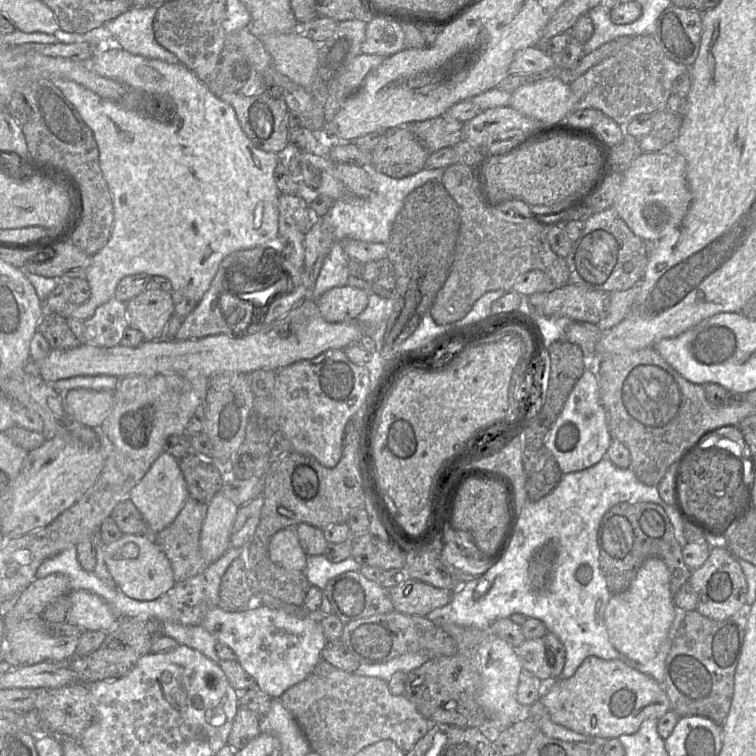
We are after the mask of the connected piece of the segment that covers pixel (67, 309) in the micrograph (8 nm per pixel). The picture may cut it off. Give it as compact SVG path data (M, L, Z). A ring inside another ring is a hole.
M117 46L100 48L90 59L84 60L83 62L87 63L88 69L94 71L98 75L115 80L125 85L128 89L141 93L146 99L146 102L143 102L143 110L127 109L118 103L101 98L77 82L68 79L52 80L68 101L75 106L82 119L93 131L99 149L100 168L112 195L114 211L113 227L110 238L107 244L92 256L91 265L86 273L85 278L87 279L91 290L89 300L82 305L75 305L68 301L60 310L60 315L66 319L86 320L90 318L99 306L115 296L116 287L121 279L135 274L166 277L172 284L172 293L175 296L184 296L199 302L209 289L219 265L225 257L239 250L246 250L256 246L265 245L279 236L278 197L281 193L274 180L274 170L280 162L279 154L265 152L256 148L242 130L234 108L212 94L206 85L203 84L192 71L180 63L169 64L161 60L148 59L140 55L131 54ZM163 100L169 104L167 108L167 123L160 121L151 113L142 113L152 112L149 108L149 102L155 109L162 109L163 106L161 102Z

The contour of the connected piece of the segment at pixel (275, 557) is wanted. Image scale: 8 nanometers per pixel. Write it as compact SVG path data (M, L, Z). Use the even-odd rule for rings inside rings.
M295 527L282 529L271 537L268 557L287 570L305 570L308 556L300 545Z

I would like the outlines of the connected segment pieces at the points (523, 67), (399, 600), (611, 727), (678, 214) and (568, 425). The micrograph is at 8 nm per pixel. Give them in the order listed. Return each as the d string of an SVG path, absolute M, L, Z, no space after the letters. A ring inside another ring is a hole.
M531 46L517 51L509 67L509 75L537 76L555 67L551 55L540 47Z
M412 578L389 589L393 610L408 615L426 617L431 611L447 605L453 590L436 588Z
M588 656L579 665L573 676L567 679L550 677L543 682L549 683L544 683L547 688L543 689L539 701L544 706L550 720L588 736L611 739L623 734L633 734L637 732L644 720L659 719L670 710L670 700L662 684L621 660L604 660L596 656Z
M671 149L660 152L643 152L622 172L620 190L615 197L613 208L633 231L643 240L660 240L676 229L688 212L691 192L686 180L684 158Z
M587 367L570 392L559 416L551 426L544 449L556 460L563 474L594 466L607 455L612 443L607 416L601 403L596 369Z

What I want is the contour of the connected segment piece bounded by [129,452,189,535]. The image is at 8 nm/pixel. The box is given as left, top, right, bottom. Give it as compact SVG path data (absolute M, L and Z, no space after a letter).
M166 452L160 454L144 477L129 493L129 500L143 516L150 529L150 535L157 534L169 526L180 513L188 498L188 489L179 466L179 460Z

